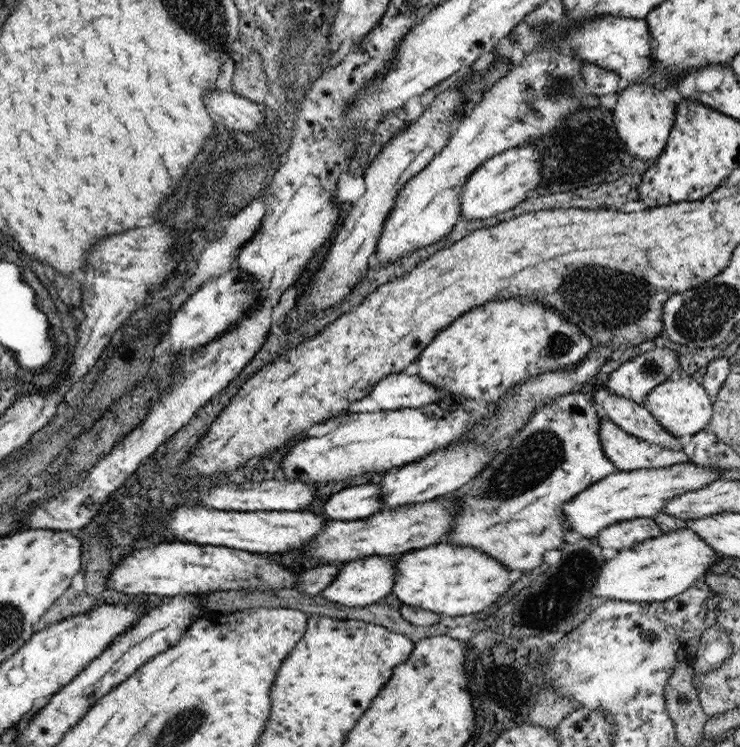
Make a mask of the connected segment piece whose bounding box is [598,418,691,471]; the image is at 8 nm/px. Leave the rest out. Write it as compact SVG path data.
M600 418L600 442L604 454L618 471L648 468L668 468L674 464L691 462L683 449L672 449L636 438L612 420Z

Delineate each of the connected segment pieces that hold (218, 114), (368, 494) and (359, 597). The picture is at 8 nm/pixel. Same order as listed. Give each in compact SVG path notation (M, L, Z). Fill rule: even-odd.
M210 89L210 92L204 94L204 104L211 118L227 129L249 134L265 124L259 104L238 95L234 90Z
M367 483L362 486L347 487L337 494L326 497L324 514L326 520L349 522L368 519L381 509L379 484Z
M378 555L366 557L363 560L354 560L345 564L336 576L336 580L328 585L321 593L328 602L340 604L340 606L370 606L381 602L385 596L392 592L392 585L396 581L395 556Z

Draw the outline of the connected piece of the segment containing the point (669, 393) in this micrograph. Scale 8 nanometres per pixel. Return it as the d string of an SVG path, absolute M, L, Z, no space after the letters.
M691 375L678 380L666 380L656 385L646 398L645 404L654 418L662 425L668 434L682 438L694 436L706 428L713 413L713 402L704 387L696 382Z

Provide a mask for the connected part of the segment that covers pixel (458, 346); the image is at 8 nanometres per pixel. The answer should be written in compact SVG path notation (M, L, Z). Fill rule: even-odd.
M508 298L508 300L490 300L482 306L464 312L452 324L442 329L432 342L420 353L417 358L417 375L437 388L442 388L446 395L464 396L470 400L479 401L493 408L502 402L518 384L528 378L540 376L544 372L556 372L574 368L584 360L594 342L580 332L580 328L573 322L568 322L564 316L546 304L528 298Z

